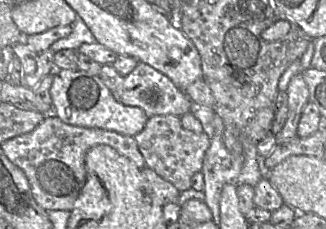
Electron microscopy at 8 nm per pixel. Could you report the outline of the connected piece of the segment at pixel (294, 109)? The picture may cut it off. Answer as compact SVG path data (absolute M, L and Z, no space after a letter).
M302 72L291 78L286 93L288 114L282 130L276 134L277 143L287 143L297 136L297 127L303 107L309 102L309 91Z

